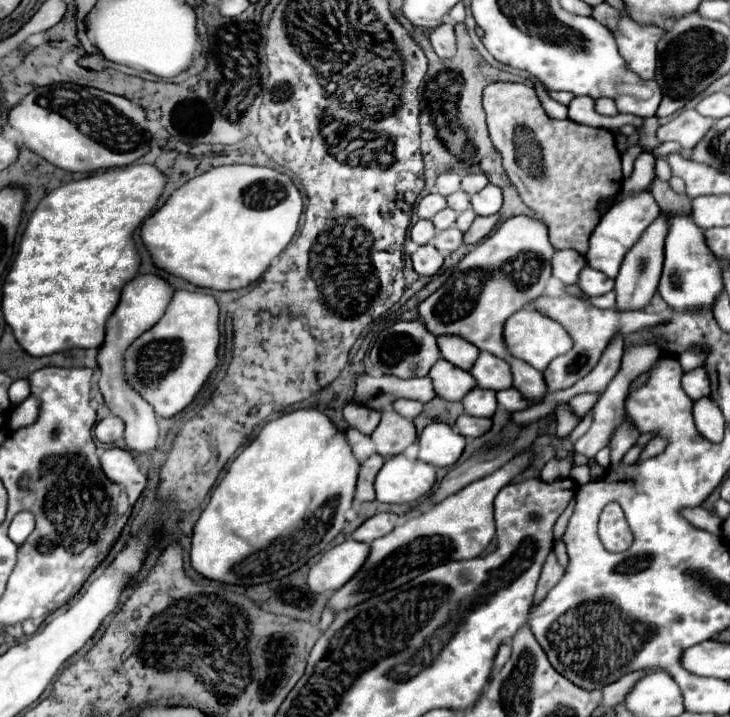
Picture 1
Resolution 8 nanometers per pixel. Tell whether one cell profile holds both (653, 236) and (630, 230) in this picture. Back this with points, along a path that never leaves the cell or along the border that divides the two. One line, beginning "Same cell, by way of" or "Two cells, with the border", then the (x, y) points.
Two cells, with the border (614, 279), (618, 276), (627, 252), (637, 243), (642, 233), (657, 218), (662, 209)

